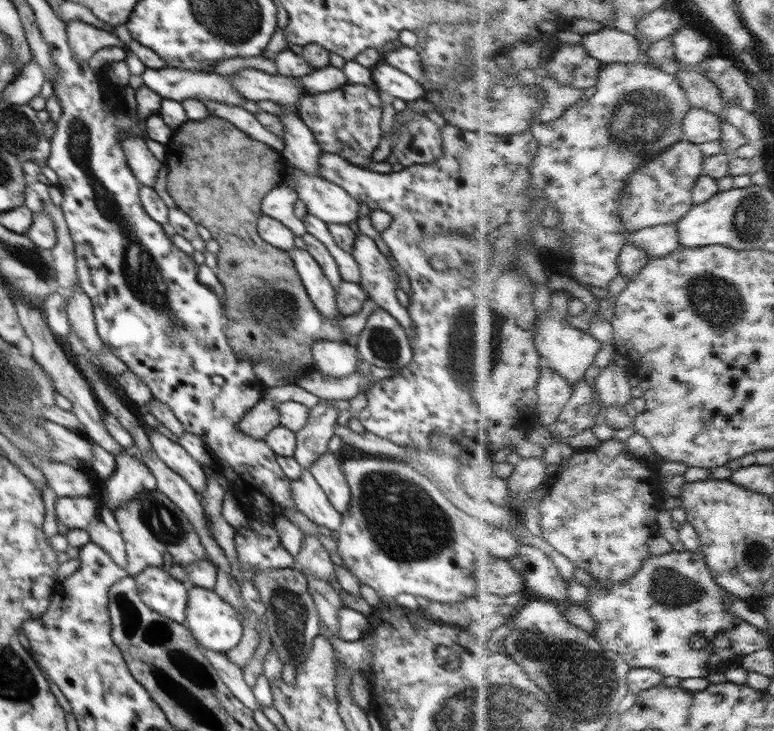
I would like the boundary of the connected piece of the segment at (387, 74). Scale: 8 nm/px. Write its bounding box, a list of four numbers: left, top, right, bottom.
[371,62,427,101]

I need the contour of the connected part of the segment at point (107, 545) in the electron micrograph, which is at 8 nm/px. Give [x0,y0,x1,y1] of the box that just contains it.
[87,516,128,572]

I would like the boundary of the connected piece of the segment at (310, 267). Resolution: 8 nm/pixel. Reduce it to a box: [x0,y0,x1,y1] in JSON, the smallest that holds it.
[288,247,338,320]

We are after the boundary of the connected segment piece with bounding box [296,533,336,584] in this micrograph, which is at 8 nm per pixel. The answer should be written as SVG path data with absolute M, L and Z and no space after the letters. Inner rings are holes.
M304 533L304 544L296 555L302 572L332 584L336 580L334 563L330 561L330 552L318 540L318 536Z

